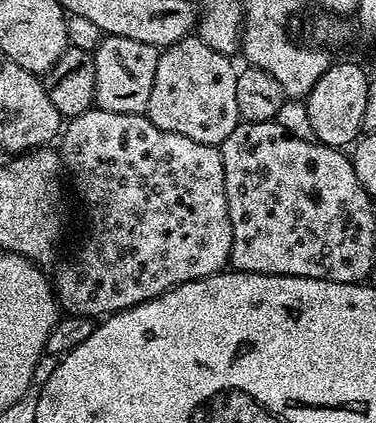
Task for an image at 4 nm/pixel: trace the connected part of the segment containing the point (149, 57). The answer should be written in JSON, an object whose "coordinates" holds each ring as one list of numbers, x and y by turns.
{"coordinates":[[104,36,94,51,95,105,105,111,146,114,149,107,149,91,153,91,153,79,157,76,160,50,149,43,137,43,137,39]]}

